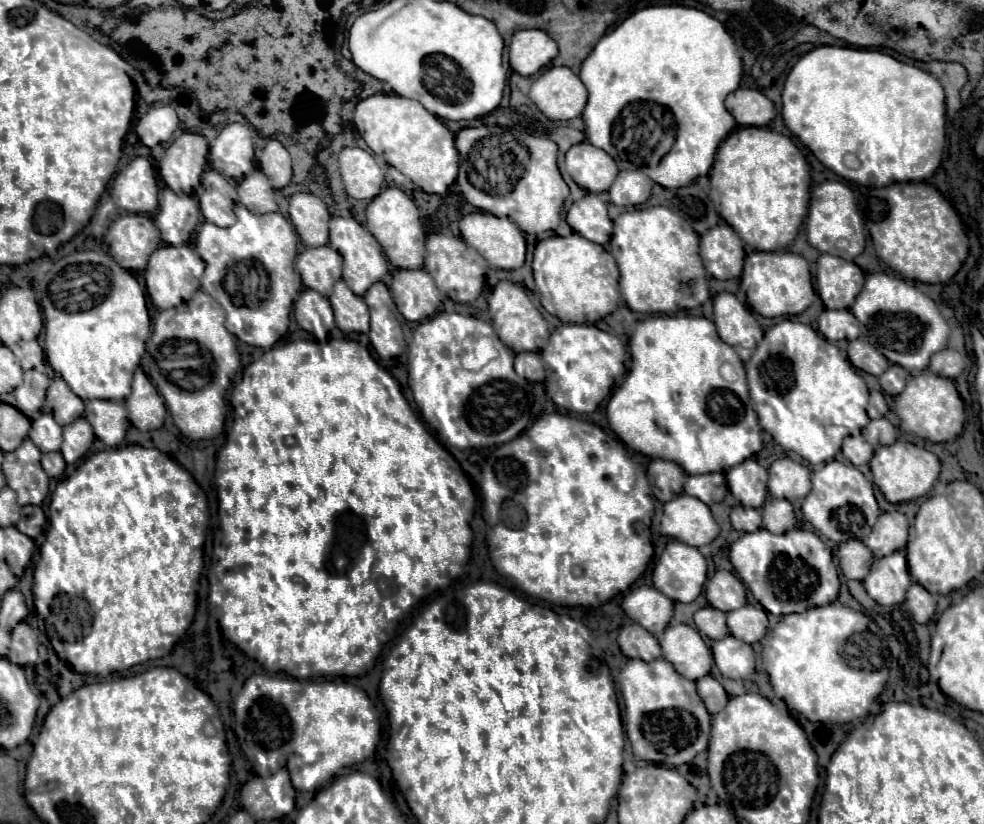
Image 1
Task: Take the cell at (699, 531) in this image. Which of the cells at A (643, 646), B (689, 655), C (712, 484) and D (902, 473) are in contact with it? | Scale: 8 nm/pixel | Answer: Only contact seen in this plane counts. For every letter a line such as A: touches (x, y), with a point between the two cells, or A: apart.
A: apart
B: apart
C: touches (696, 498)
D: apart

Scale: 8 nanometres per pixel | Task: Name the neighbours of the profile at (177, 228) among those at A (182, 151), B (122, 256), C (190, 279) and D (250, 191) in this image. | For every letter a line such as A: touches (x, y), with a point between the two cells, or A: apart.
A: touches (179, 193)
B: touches (157, 228)
C: touches (174, 244)
D: apart

